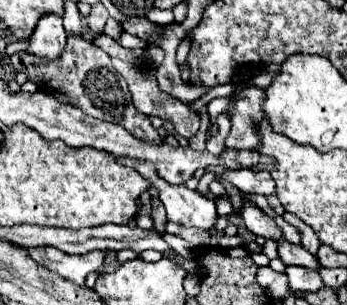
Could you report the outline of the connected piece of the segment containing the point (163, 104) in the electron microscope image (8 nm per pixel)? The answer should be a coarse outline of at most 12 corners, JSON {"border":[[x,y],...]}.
{"border":[[113,59],[137,111],[175,125],[191,139],[199,115],[163,93],[141,67]]}

